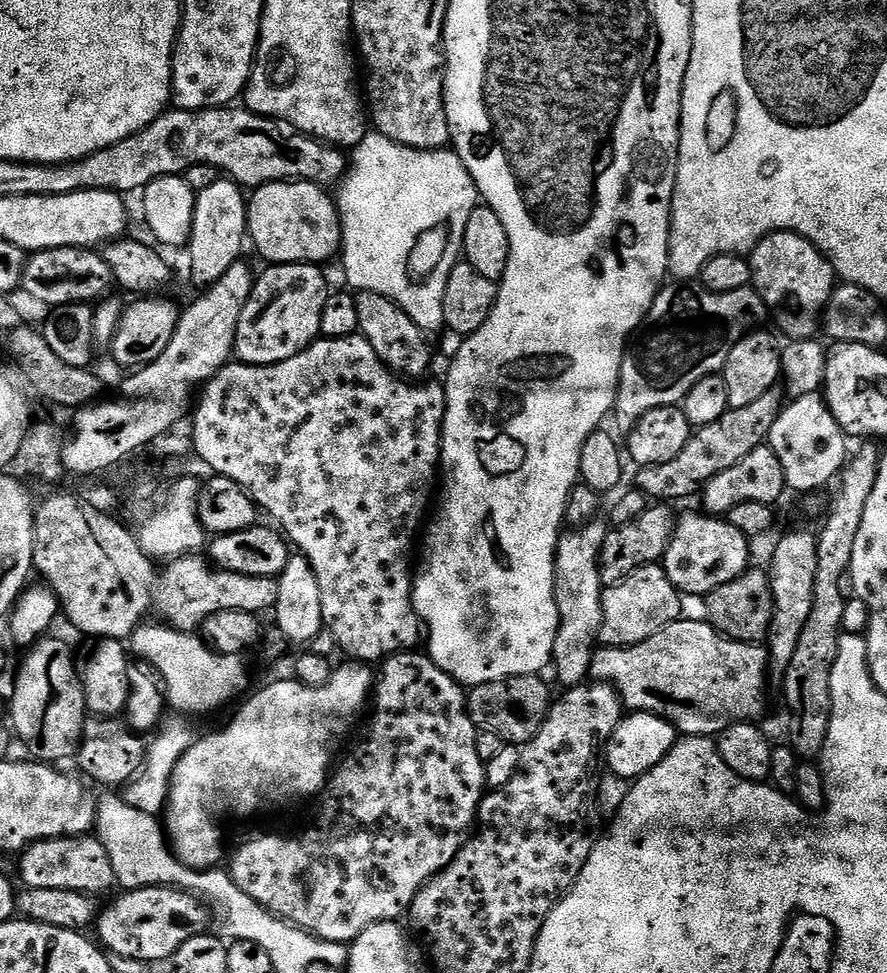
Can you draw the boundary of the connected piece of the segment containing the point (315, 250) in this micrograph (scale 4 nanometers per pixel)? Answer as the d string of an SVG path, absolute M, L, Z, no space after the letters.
M277 180L275 184L262 184L247 197L248 234L250 244L260 251L269 265L277 264L319 264L323 265L342 248L340 209L337 201L327 196L325 189L309 180Z

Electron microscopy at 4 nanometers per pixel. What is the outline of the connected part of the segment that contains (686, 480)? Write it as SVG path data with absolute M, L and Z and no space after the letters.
M772 386L761 394L753 395L750 406L729 408L718 422L710 422L710 426L693 431L691 438L682 446L682 454L670 462L662 462L654 466L646 466L637 471L635 487L645 492L653 501L672 502L668 500L684 500L701 491L714 477L722 474L722 470L730 470L730 466L738 466L750 450L761 447L770 434L770 426L778 418L781 408L786 403L786 396L779 387Z

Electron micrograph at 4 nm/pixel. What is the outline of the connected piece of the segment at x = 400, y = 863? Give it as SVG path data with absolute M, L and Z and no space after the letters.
M420 650L398 652L394 656L387 657L379 668L374 680L376 709L372 712L373 720L368 724L368 733L365 734L364 741L341 764L339 761L338 767L331 773L318 800L320 813L316 816L316 825L309 832L300 832L297 836L279 836L276 832L264 832L261 836L252 836L233 854L232 868L230 867L231 878L240 887L242 894L250 894L254 902L258 902L261 908L265 908L272 915L279 916L281 920L294 924L297 928L303 928L305 932L312 933L320 940L330 941L333 946L351 945L353 940L357 940L367 928L375 924L399 921L401 919L399 916L403 912L405 915L411 909L414 898L424 889L424 885L443 868L448 867L450 861L464 847L466 837L477 823L480 801L486 795L484 778L486 763L478 756L475 745L477 726L468 717L468 702L462 685L453 676L442 671Z

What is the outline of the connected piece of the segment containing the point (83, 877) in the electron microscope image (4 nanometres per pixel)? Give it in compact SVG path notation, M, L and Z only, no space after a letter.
M92 834L82 837L59 836L58 838L50 838L49 840L39 840L33 844L29 844L23 852L19 853L18 860L20 860L20 876L24 879L24 882L22 882L24 888L37 888L38 890L74 890L75 892L85 892L93 898L100 898L103 892L108 892L111 888L115 889L117 887L114 866L110 866L110 854L106 854L106 846L102 846L102 842Z

